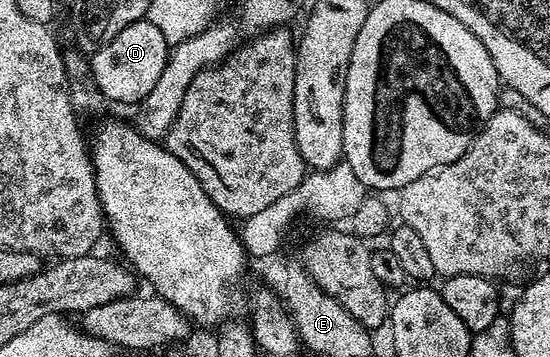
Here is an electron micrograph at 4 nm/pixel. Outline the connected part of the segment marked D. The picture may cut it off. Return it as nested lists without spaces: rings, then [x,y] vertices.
[[[143,19],[124,27],[109,41],[99,44],[94,57],[89,58],[90,76],[93,77],[99,94],[122,105],[137,106],[156,87],[156,79],[164,71],[168,60],[168,46],[164,35],[156,31],[149,19]]]

